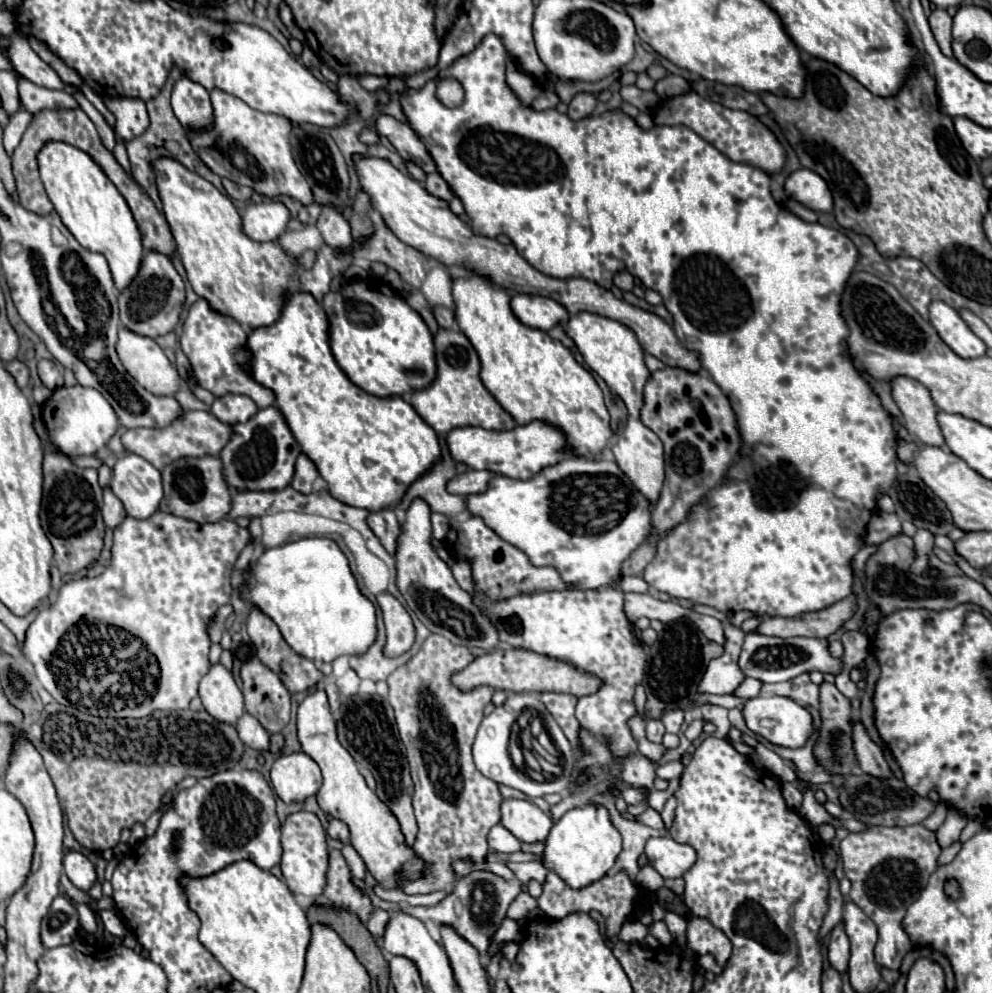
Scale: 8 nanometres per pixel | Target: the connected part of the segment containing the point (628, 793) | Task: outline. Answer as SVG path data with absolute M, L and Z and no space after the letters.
M625 789L623 793L623 799L625 799L625 803L627 805L639 805L641 801L645 801L645 795L643 795L643 789Z

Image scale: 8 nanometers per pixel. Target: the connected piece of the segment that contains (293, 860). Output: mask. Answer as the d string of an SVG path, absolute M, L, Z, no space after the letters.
M307 811L289 815L285 825L281 827L281 845L283 845L281 871L289 889L293 893L301 893L307 897L319 897L327 885L329 847L327 847L327 835L317 815L307 813Z

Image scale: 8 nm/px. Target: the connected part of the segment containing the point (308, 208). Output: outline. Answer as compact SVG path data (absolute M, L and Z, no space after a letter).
M319 203L305 205L305 207L301 207L301 211L299 211L299 221L301 221L301 223L307 223L307 225L315 225L315 221L317 221L317 217L319 217L319 211L321 211Z

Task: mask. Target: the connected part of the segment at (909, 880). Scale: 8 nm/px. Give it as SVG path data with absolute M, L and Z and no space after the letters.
M911 825L911 827L869 827L863 833L849 833L840 843L840 858L845 867L845 877L851 881L851 901L863 909L867 917L871 917L879 929L879 939L875 945L875 961L881 967L897 971L901 967L901 961L905 953L911 949L911 941L907 933L901 927L901 921L905 917L907 905L919 897L923 879L925 885L929 881L929 875L939 867L937 857L941 853L941 847L935 839L935 833L925 829L923 825Z

